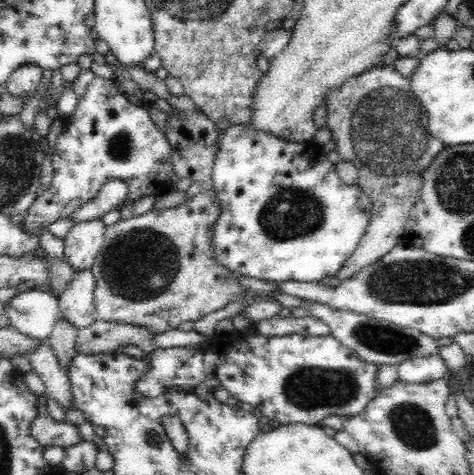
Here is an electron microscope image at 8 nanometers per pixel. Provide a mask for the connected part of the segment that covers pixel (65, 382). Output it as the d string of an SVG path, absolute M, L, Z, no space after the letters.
M40 342L35 347L30 347L25 352L28 364L46 385L46 394L56 402L66 413L72 410L71 386L69 375L57 363L57 358L48 342Z

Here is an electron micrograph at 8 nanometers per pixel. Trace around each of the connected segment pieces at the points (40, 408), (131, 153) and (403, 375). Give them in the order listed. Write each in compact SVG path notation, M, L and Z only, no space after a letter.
M38 399L36 416L27 430L29 437L33 438L44 449L47 449L48 446L68 448L76 444L80 440L76 434L76 428L66 424L66 420L58 422L58 420L48 416L46 408L46 400Z
M90 69L81 71L71 83L71 87L78 95L78 104L71 117L62 118L64 132L58 136L52 152L51 186L45 191L40 191L36 202L28 208L21 222L24 229L36 235L42 228L48 228L58 219L72 216L83 204L88 204L92 198L96 198L98 191L109 180L120 179L128 184L126 205L132 205L146 196L157 196L170 188L183 186L183 181L175 176L173 170L171 146L164 132L156 126L156 122L152 122L152 114L148 114L148 102L132 102L132 99L116 86L114 79L100 77Z
M439 351L407 358L404 362L399 362L397 367L398 379L413 383L429 383L438 380L448 371L448 365L440 357Z

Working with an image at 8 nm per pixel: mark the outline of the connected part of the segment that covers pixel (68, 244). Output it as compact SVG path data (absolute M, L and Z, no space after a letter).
M102 219L79 222L67 232L64 239L64 258L76 273L90 271L100 254L106 225Z

